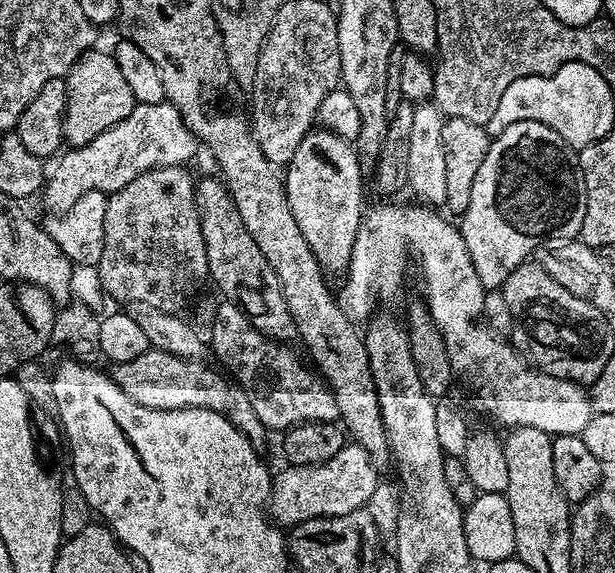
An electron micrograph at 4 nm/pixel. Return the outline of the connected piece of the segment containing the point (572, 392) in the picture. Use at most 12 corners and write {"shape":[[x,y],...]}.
{"shape":[[365,212],[338,289],[353,323],[400,293],[408,253],[452,372],[509,430],[580,435],[581,386],[533,369],[482,320],[459,228]]}

